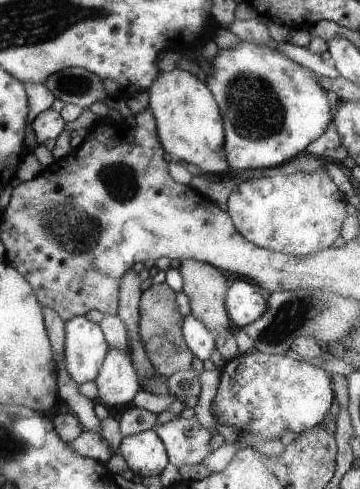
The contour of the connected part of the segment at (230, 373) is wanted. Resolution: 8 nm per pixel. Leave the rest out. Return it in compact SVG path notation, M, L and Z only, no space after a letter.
M248 351L236 356L232 363L225 361L219 370L219 382L210 403L210 411L215 422L230 426L238 437L241 434L254 437L249 439L249 444L278 439L282 430L290 430L298 434L320 423L324 419L324 414L328 412L330 404L336 400L332 380L334 376L329 371L315 366L314 363L294 360L284 354L268 356L258 351Z

